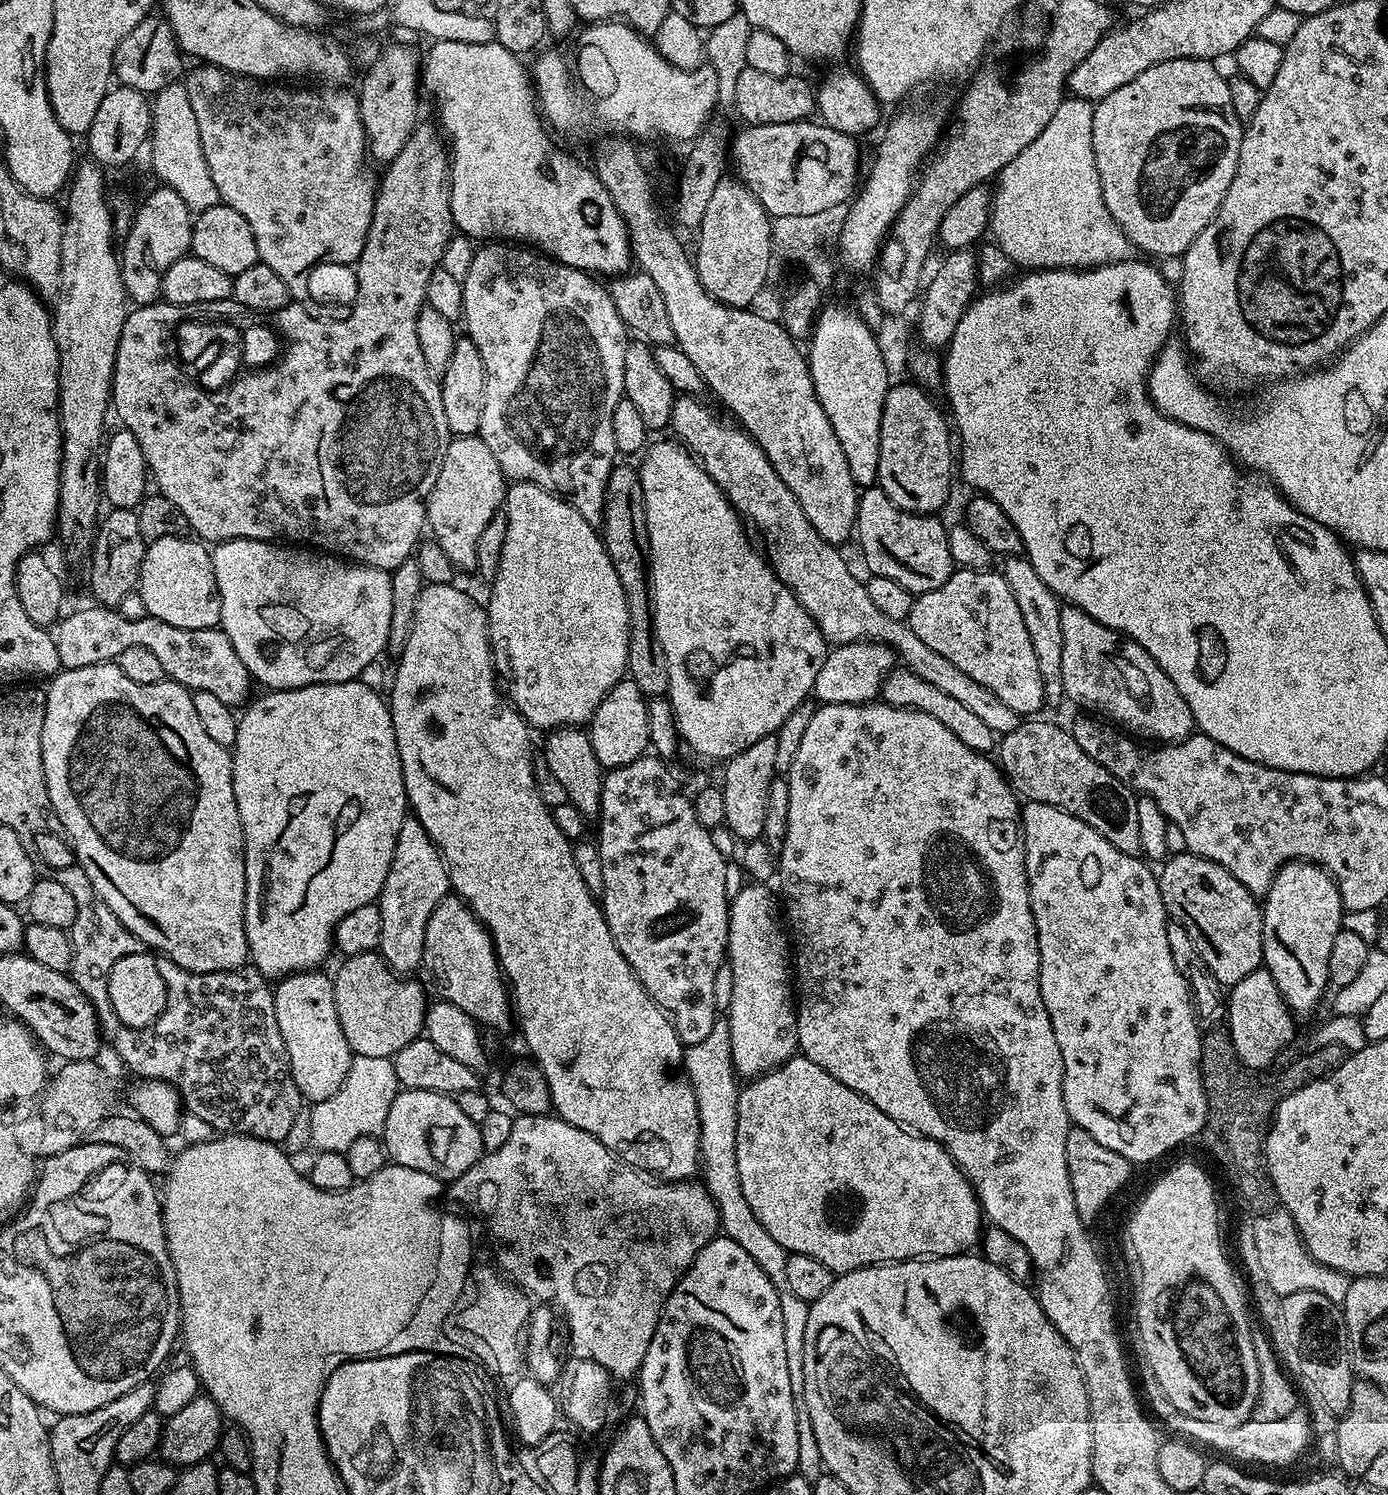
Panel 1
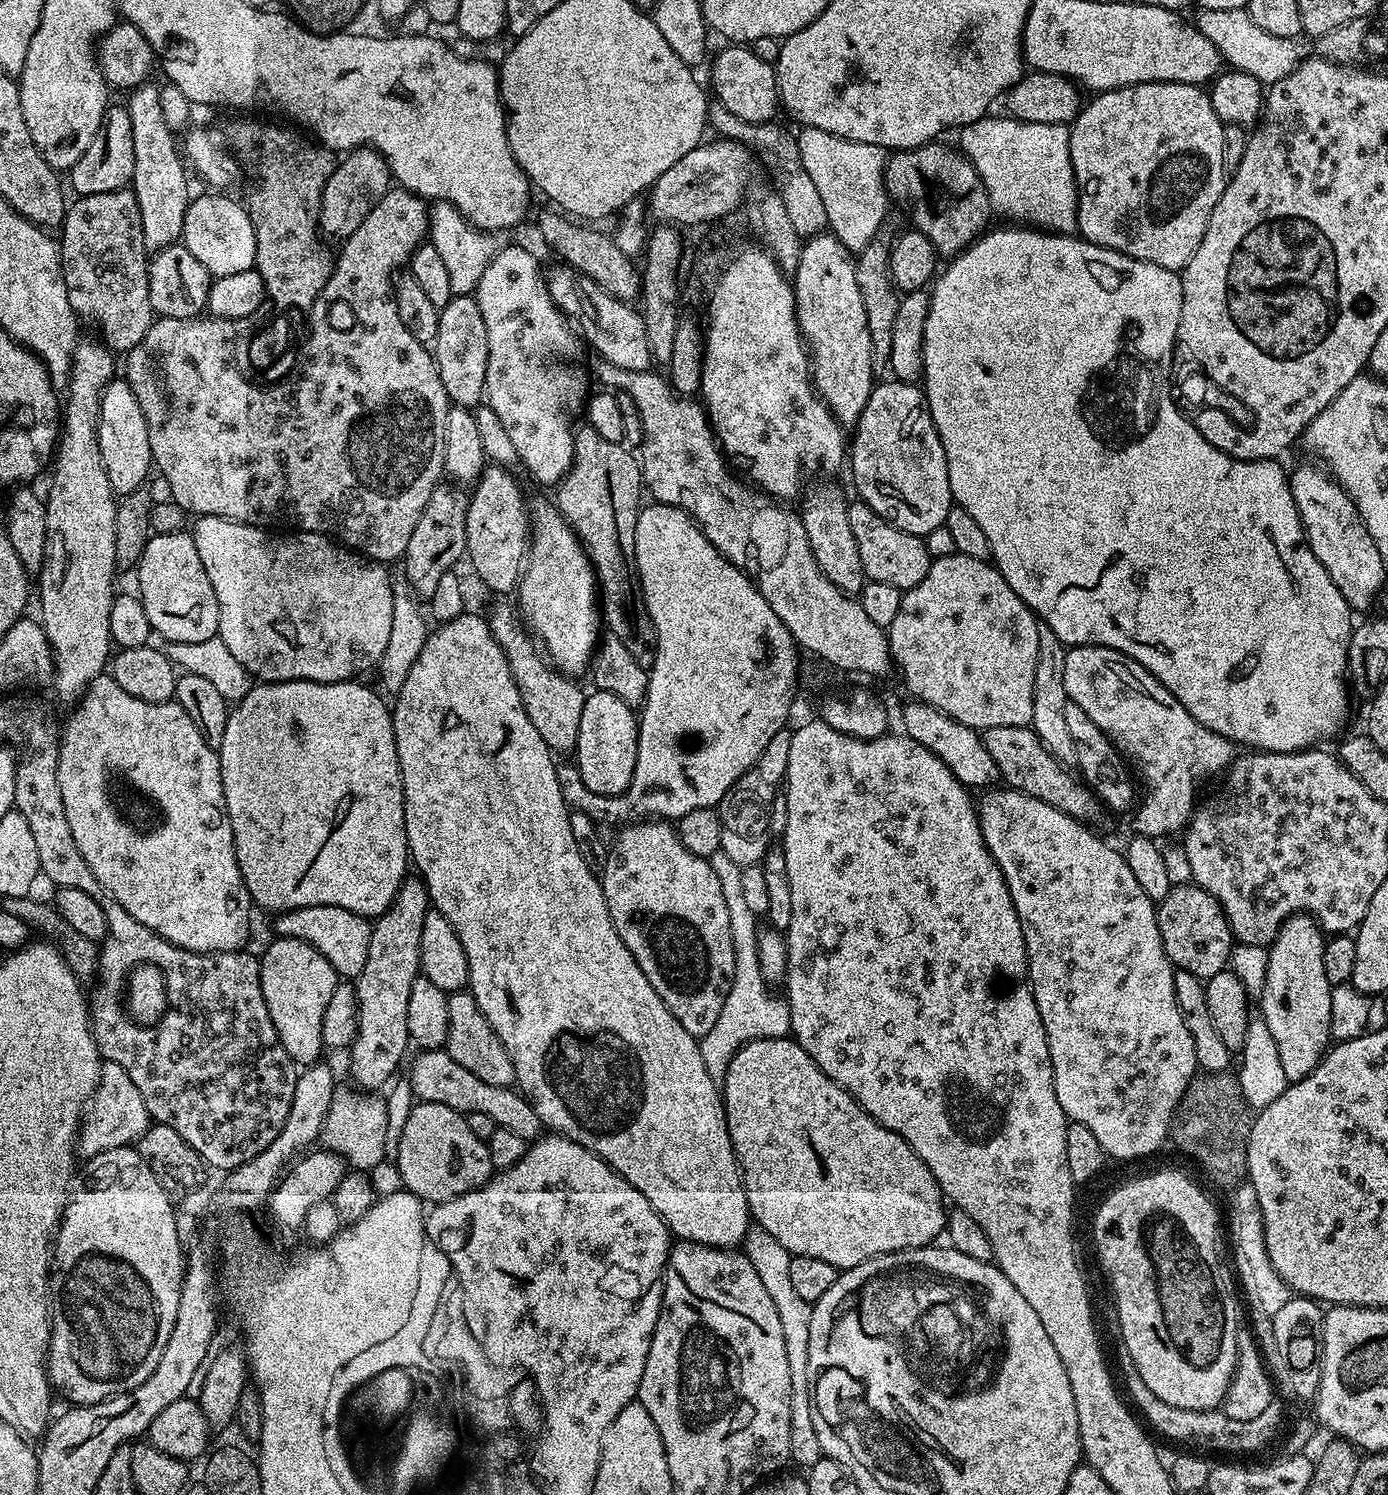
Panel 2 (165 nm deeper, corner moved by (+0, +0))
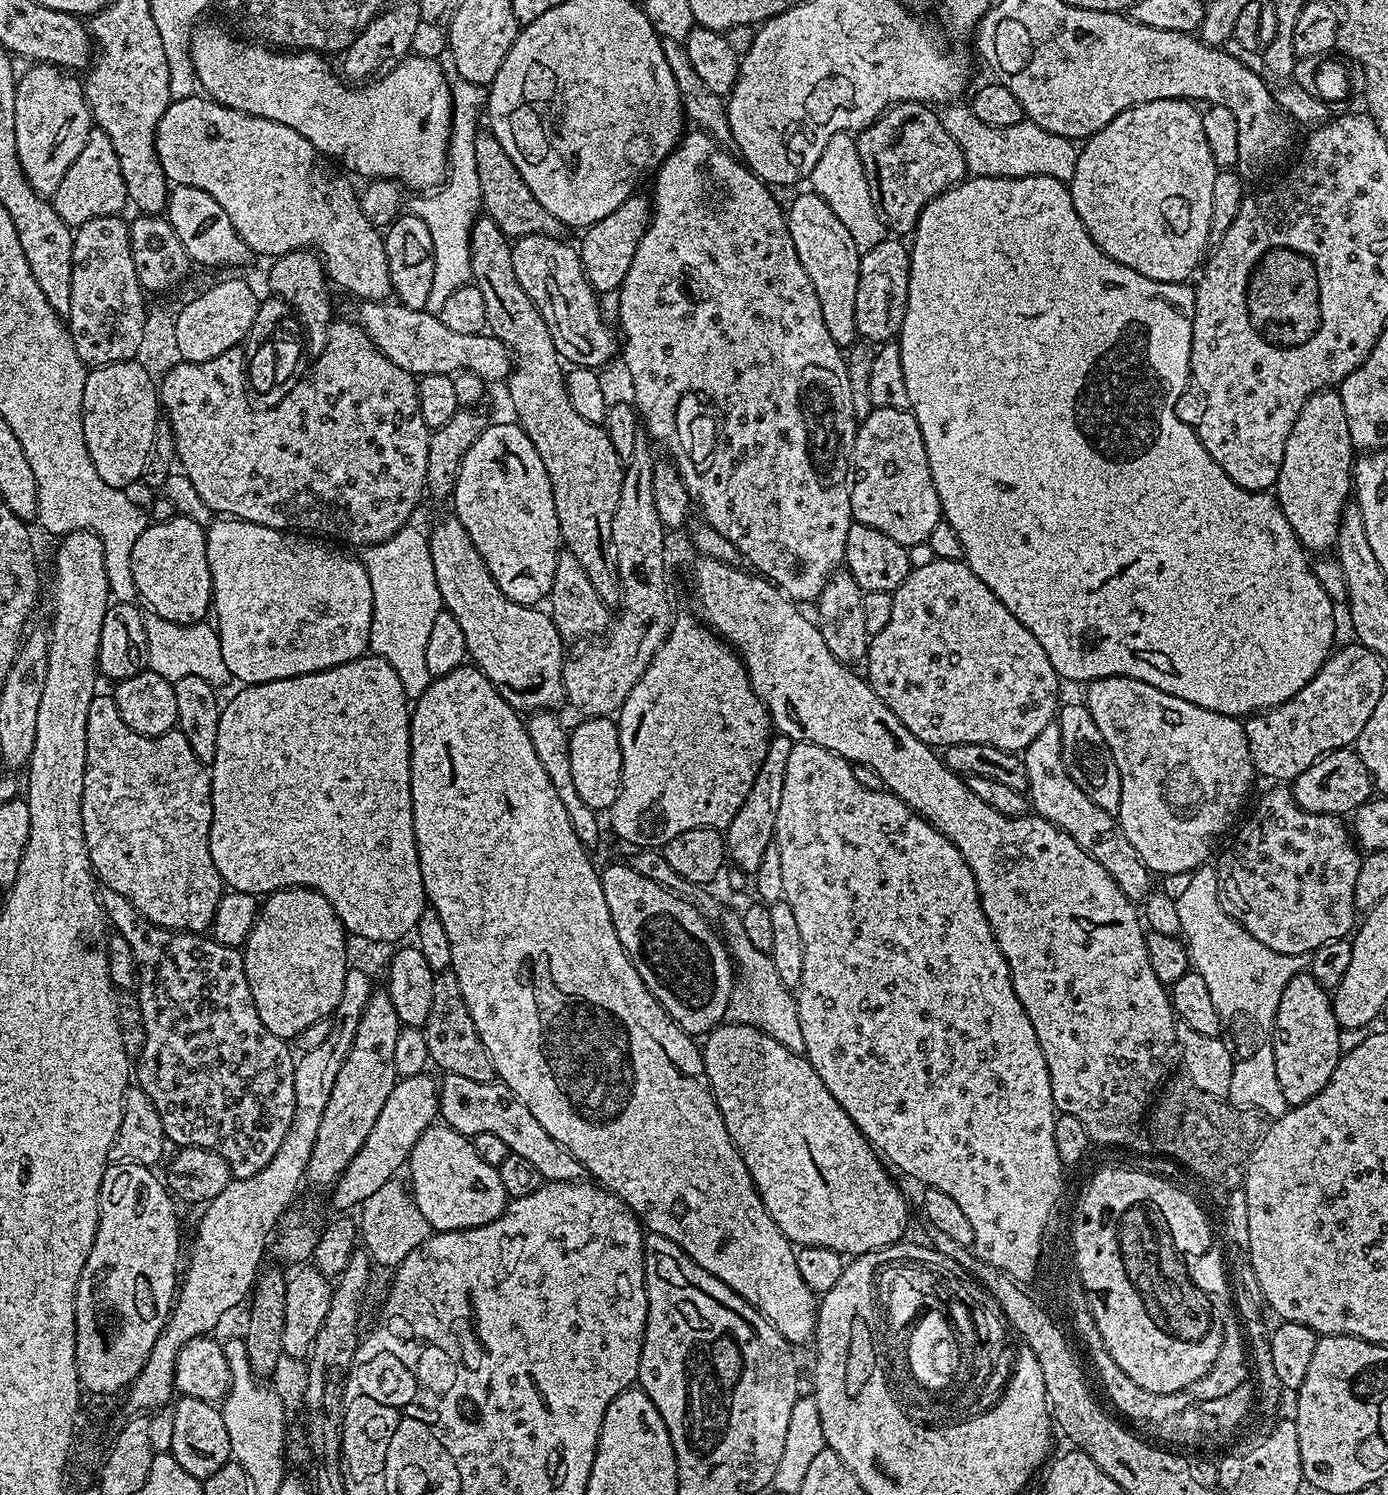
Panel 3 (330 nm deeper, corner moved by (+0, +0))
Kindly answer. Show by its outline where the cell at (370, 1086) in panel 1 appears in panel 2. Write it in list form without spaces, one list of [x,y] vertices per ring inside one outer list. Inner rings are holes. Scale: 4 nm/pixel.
[[[338,1088],[332,1096],[330,1110],[324,1116],[319,1145],[341,1156],[355,1171],[373,1171],[386,1154],[386,1140],[390,1118],[385,1102],[372,1092]]]

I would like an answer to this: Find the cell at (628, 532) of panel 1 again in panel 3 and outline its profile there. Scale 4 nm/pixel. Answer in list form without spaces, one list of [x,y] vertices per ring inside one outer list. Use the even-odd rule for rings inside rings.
[[[487,214],[477,216],[472,224],[470,234],[470,270],[471,283],[482,290],[482,299],[486,302],[486,328],[491,335],[498,337],[512,353],[512,371],[508,374],[508,400],[516,411],[515,423],[527,434],[530,442],[538,450],[538,458],[542,458],[542,466],[546,466],[546,474],[554,490],[554,506],[558,510],[558,526],[563,547],[586,570],[586,578],[590,578],[590,586],[598,590],[605,598],[616,598],[620,595],[620,575],[616,572],[616,558],[612,551],[612,523],[614,510],[618,506],[618,494],[622,490],[625,461],[620,459],[618,450],[610,442],[603,427],[594,422],[586,422],[582,414],[570,406],[570,394],[566,383],[565,369],[560,369],[562,357],[554,346],[554,338],[550,338],[550,326],[542,318],[542,314],[530,302],[526,290],[518,286],[518,278],[514,275],[514,258],[509,237]]]

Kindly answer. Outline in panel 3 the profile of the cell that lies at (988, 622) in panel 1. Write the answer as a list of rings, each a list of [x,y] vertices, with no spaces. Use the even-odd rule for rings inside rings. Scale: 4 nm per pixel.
[[[936,559],[930,562],[930,566],[913,568],[892,593],[892,601],[894,607],[890,614],[890,623],[877,636],[871,637],[868,645],[866,679],[874,694],[878,694],[878,698],[882,698],[885,706],[894,710],[894,714],[898,714],[898,722],[902,722],[902,726],[906,726],[906,730],[910,730],[914,738],[931,744],[937,750],[955,744],[985,744],[998,746],[998,750],[1003,752],[1020,754],[1030,746],[1030,742],[1034,742],[1034,738],[1038,738],[1038,734],[1042,734],[1042,730],[1046,730],[1048,724],[1057,719],[1058,709],[1062,704],[1062,699],[1060,700],[1062,681],[1057,676],[1054,666],[1050,666],[1046,650],[1038,646],[1038,638],[1034,638],[1034,634],[1030,634],[1030,630],[1026,630],[1026,626],[1022,626],[1022,622],[1018,622],[1018,618],[1014,618],[1014,614],[1010,614],[1010,610],[1006,610],[1002,602],[998,602],[994,590],[990,590],[990,586],[986,586],[986,582],[982,582],[982,578],[978,578],[978,574],[974,574],[974,570],[970,570],[970,566],[963,559]]]

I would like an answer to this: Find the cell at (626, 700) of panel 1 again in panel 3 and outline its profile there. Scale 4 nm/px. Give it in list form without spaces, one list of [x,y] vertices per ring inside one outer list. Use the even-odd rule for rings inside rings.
[[[590,716],[579,721],[581,724],[571,729],[568,738],[570,771],[574,773],[574,787],[586,806],[597,810],[611,809],[620,793],[622,782],[622,746],[620,730],[615,719],[607,716]]]

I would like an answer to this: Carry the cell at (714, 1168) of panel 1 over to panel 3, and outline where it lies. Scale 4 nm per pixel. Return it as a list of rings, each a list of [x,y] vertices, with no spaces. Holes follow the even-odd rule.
[[[725,911],[722,916],[725,930],[722,934],[734,959],[736,971],[732,997],[728,1003],[727,1023],[754,1026],[770,1034],[778,1042],[782,1042],[782,1046],[786,1046],[792,1052],[803,1053],[802,1025],[798,1023],[798,1006],[795,995],[778,978],[778,970],[774,970],[774,962],[768,957],[767,952],[758,950],[750,942],[750,938],[746,938],[746,930],[742,930],[740,918],[739,911]]]

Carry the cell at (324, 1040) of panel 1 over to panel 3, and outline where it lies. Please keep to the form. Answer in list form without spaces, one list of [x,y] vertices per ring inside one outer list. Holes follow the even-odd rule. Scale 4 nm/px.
[[[284,888],[281,892],[271,893],[259,905],[242,955],[246,982],[250,982],[250,994],[254,994],[258,1018],[262,1018],[262,1026],[266,1026],[270,1034],[288,1042],[306,1030],[310,1022],[327,1020],[335,1013],[350,967],[347,939],[344,923],[338,918],[334,906],[312,888]]]

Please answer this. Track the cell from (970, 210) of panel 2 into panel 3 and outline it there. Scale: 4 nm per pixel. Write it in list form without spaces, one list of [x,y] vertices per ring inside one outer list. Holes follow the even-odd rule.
[[[915,100],[887,108],[867,128],[860,129],[855,141],[876,211],[892,234],[915,233],[922,210],[935,196],[955,188],[968,172],[958,142],[946,134],[939,115]]]

